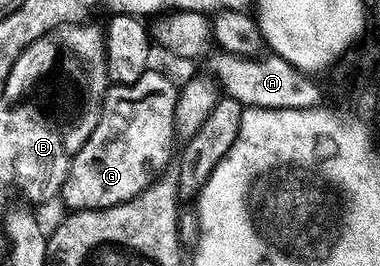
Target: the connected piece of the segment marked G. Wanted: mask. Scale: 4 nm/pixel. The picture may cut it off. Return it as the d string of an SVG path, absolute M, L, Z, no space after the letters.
M149 71L129 85L112 85L104 94L104 102L100 108L98 127L86 139L79 151L72 157L68 166L68 177L58 194L59 200L64 200L69 210L105 209L120 205L137 197L143 189L148 188L161 173L169 168L168 160L173 160L172 144L178 141L176 136L176 98L177 82L172 82L164 73Z

